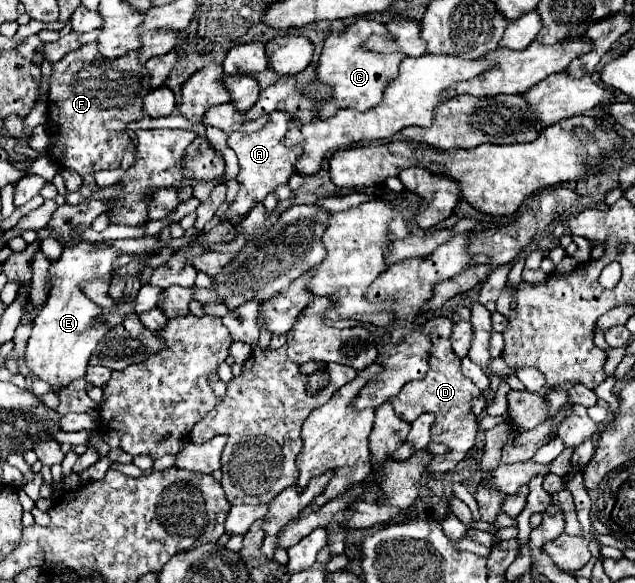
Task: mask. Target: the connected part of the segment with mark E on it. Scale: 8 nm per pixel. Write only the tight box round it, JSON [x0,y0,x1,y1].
[25,235,119,393]

